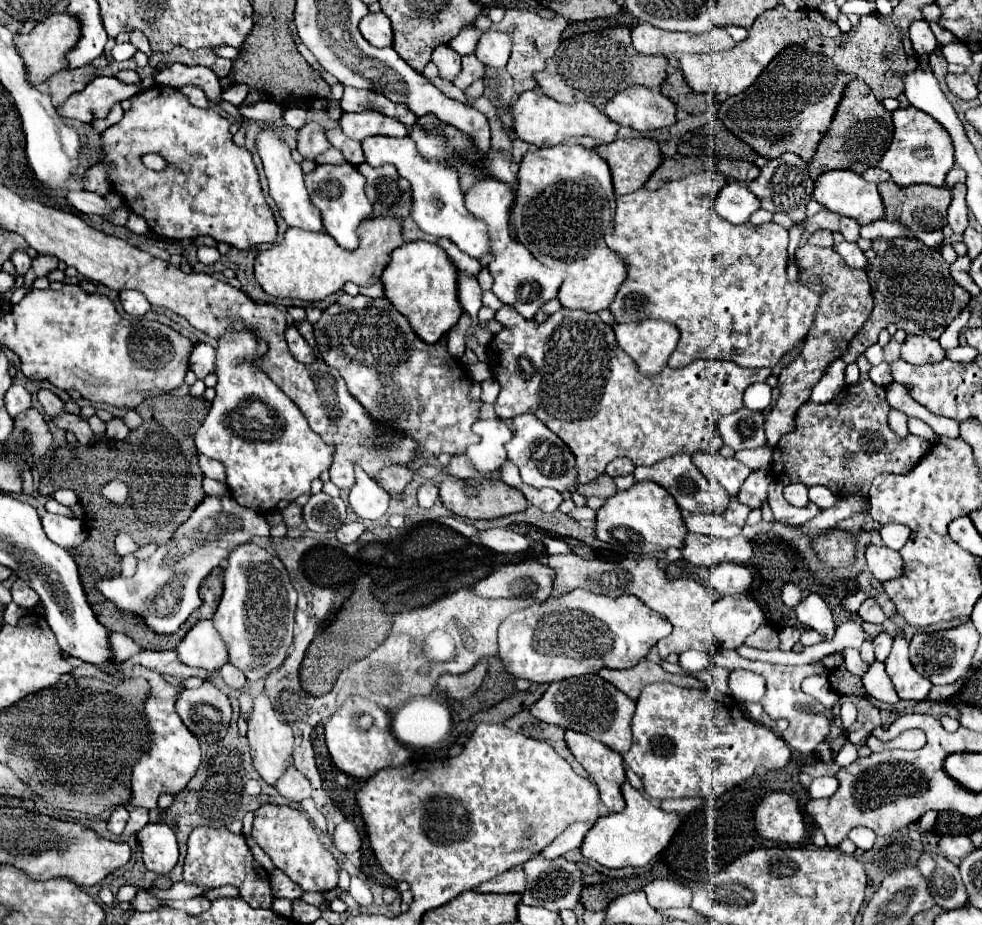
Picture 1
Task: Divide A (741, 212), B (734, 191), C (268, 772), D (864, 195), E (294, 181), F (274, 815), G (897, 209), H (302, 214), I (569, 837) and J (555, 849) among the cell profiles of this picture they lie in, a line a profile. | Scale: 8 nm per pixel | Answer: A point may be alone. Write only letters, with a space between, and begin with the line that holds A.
A B
C
D
E H
F
G
I J

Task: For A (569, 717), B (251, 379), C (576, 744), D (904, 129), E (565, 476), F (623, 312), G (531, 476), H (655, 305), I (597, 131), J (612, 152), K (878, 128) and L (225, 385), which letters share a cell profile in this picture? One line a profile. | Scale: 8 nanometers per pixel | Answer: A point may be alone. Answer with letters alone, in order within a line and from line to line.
A
B L
C
D
E G
F H
I
J
K

